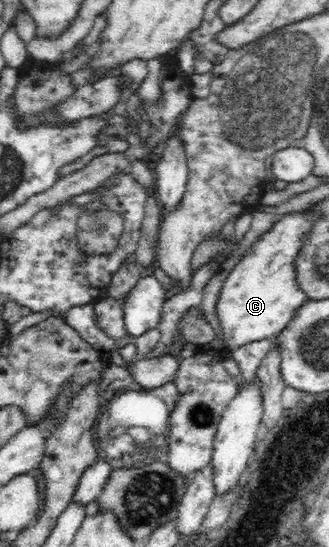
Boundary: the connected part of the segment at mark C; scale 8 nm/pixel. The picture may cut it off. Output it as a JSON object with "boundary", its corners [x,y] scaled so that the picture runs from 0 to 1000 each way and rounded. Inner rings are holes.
{"boundary":[[[909,389],[866,393],[760,452],[681,512],[653,567],[690,647],[754,627],[836,616],[872,598],[900,565],[936,548],[897,516],[891,473],[921,452],[927,422],[945,419],[951,404]]]}

